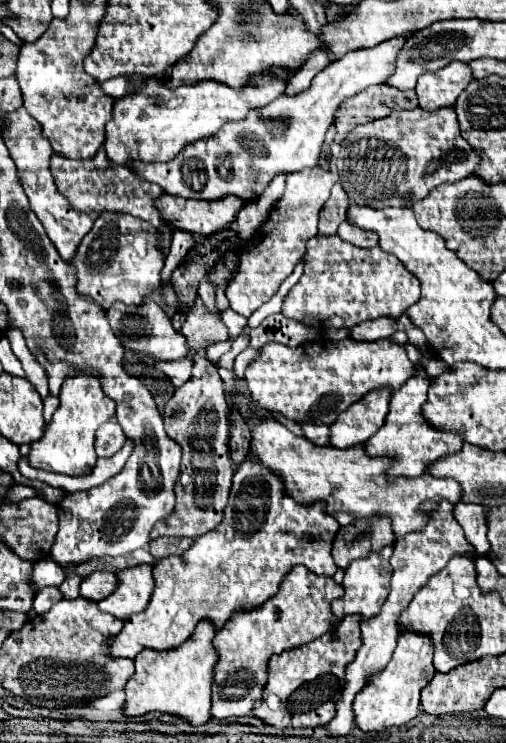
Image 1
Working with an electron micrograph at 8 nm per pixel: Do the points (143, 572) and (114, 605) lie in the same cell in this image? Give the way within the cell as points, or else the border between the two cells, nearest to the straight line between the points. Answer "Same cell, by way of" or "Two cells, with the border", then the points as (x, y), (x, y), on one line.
Same cell, by way of (142, 601)

